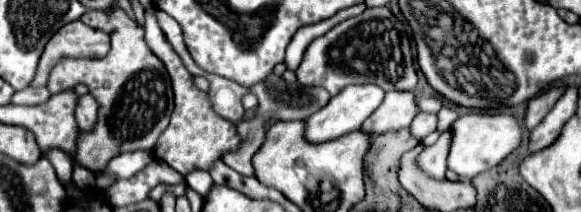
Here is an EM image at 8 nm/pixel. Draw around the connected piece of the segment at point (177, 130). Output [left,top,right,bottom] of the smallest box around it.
[145,33,239,175]

